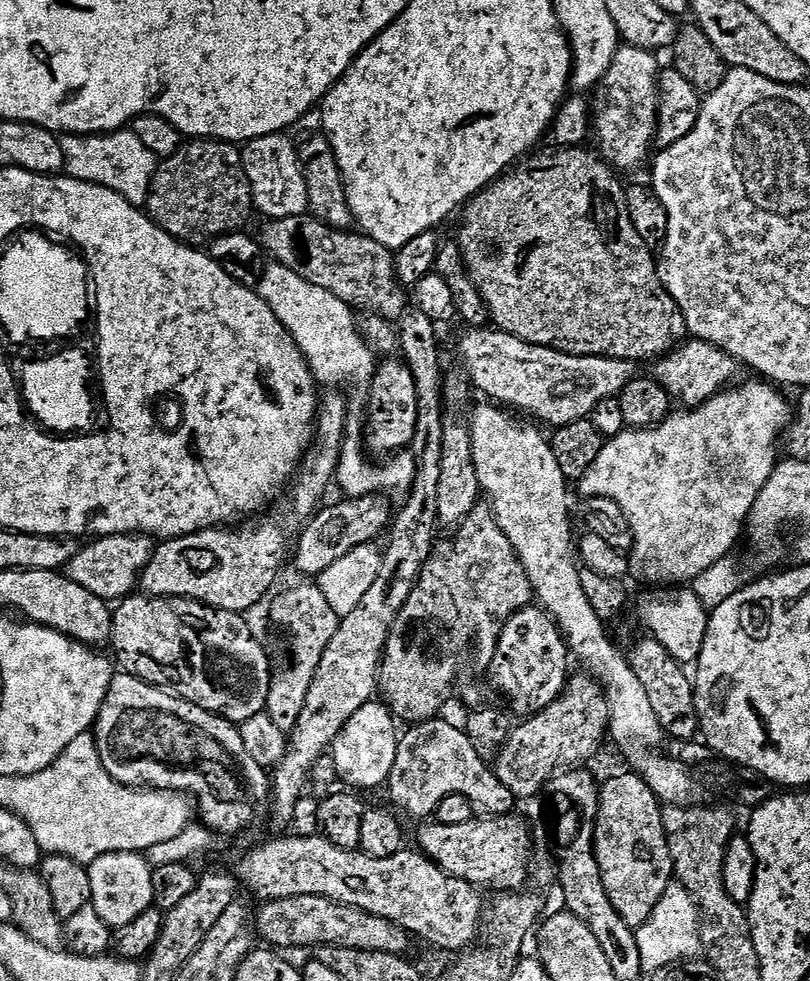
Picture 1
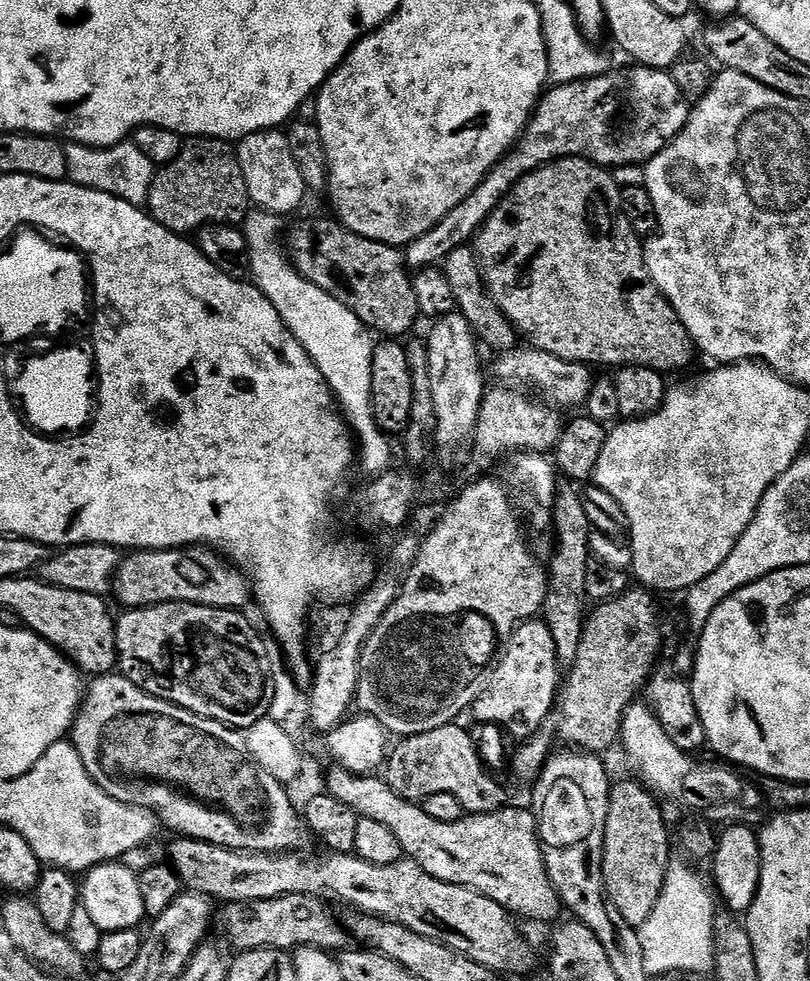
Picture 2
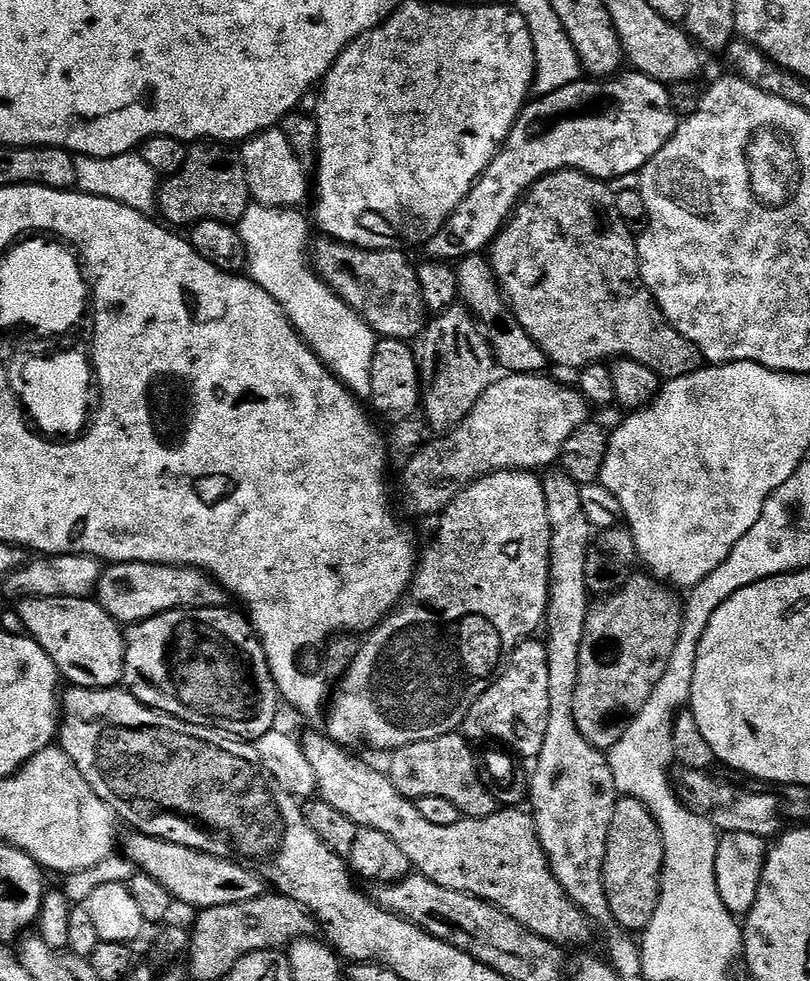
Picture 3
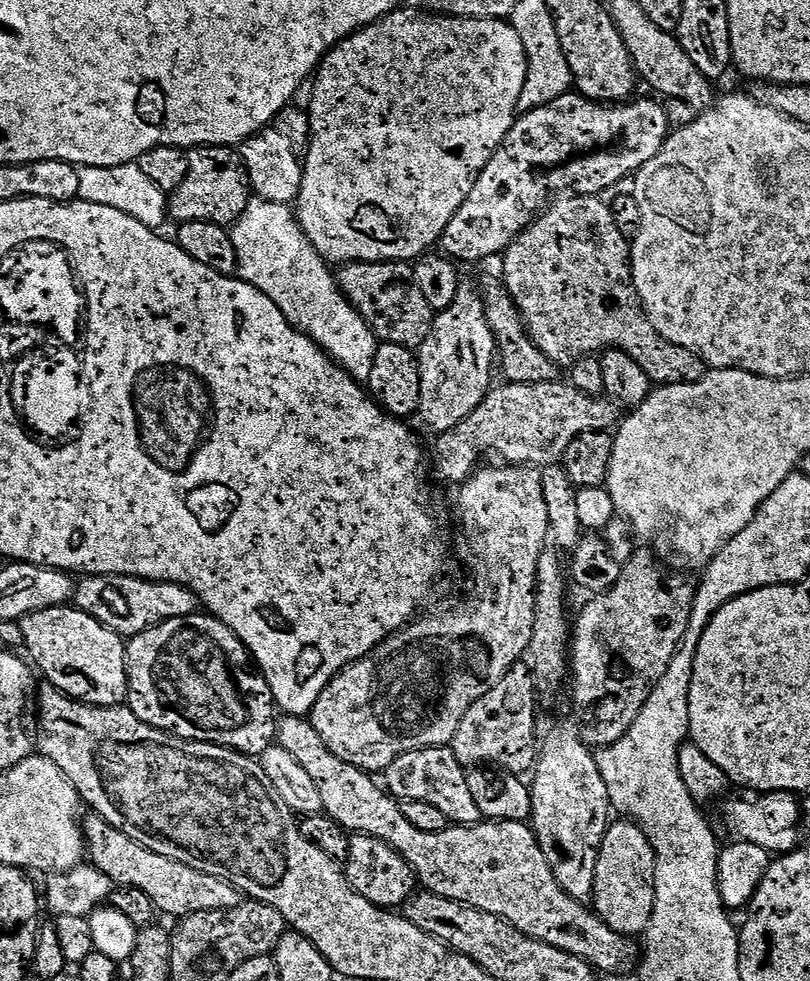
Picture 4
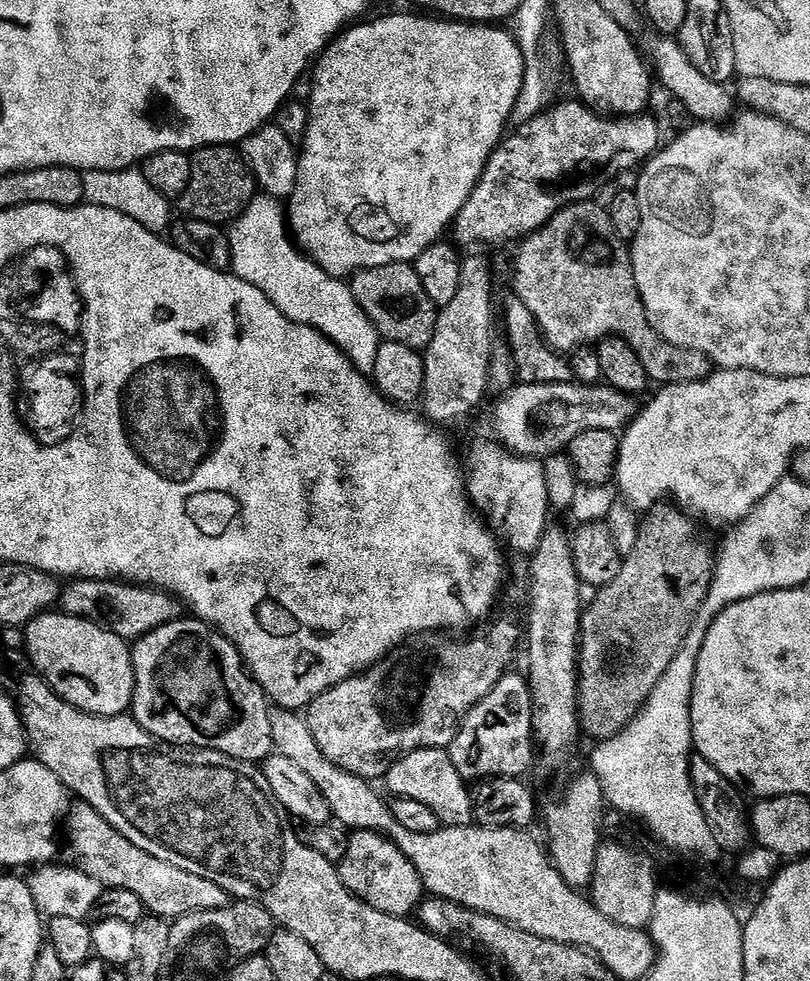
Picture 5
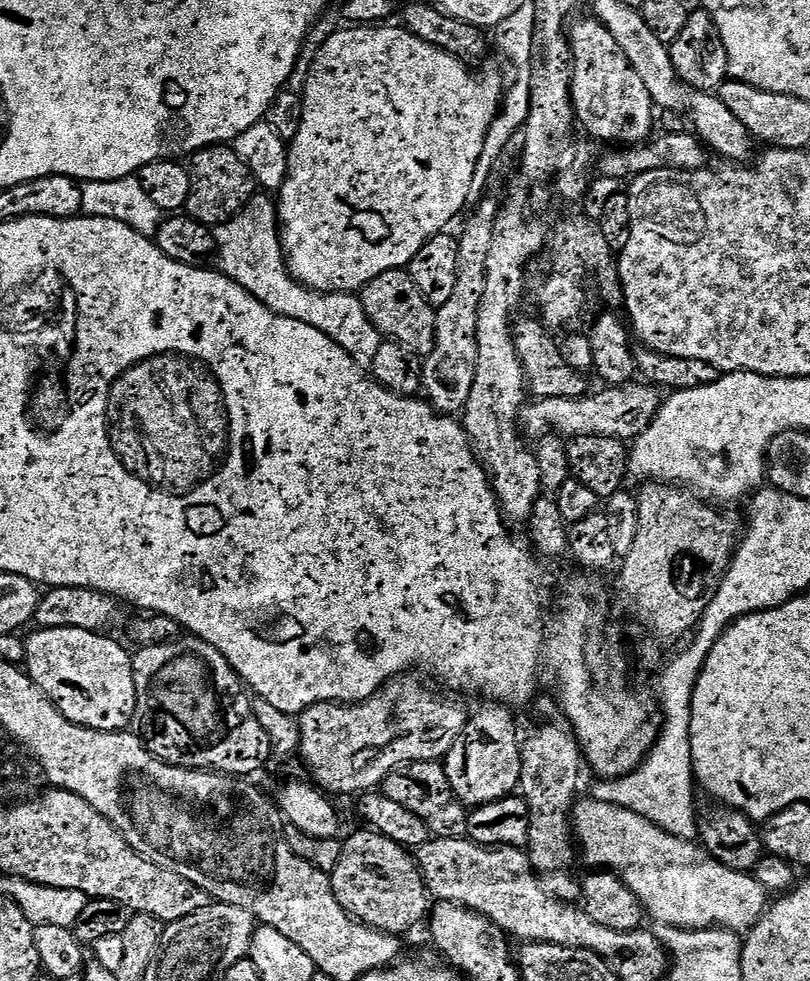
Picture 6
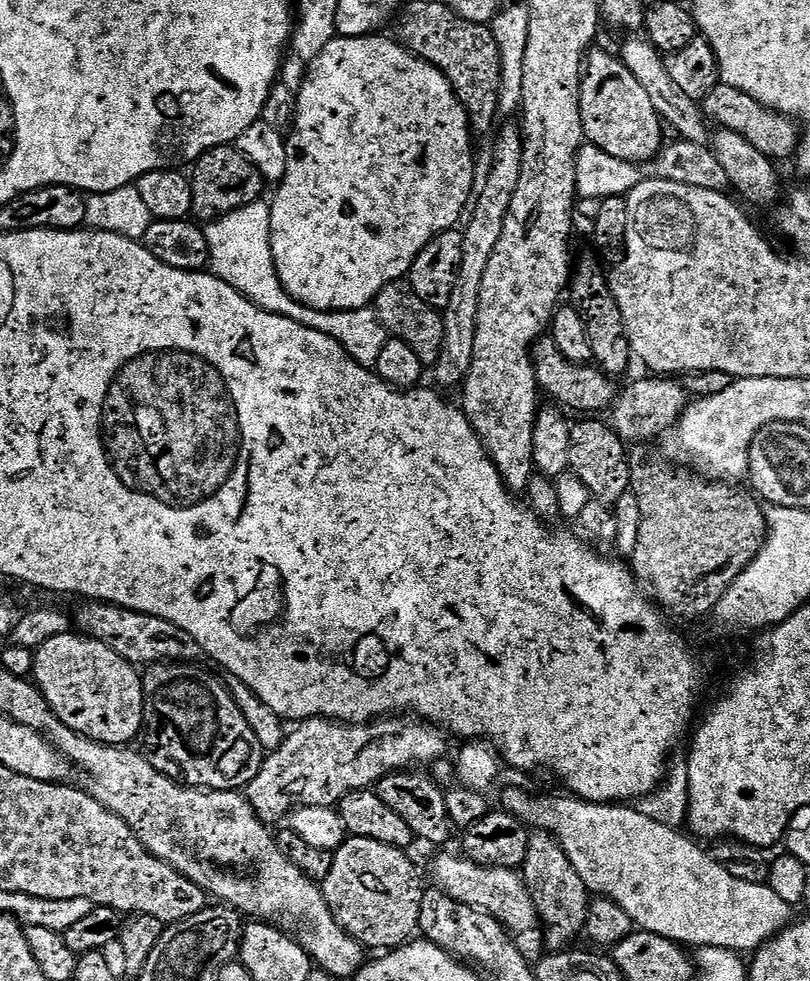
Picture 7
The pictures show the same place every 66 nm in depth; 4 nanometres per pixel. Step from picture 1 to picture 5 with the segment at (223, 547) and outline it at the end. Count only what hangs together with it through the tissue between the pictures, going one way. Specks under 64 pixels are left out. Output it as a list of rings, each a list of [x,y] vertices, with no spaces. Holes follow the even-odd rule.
[[[69,579],[61,587],[58,608],[67,616],[92,620],[129,642],[135,642],[146,633],[181,619],[182,616],[181,601],[175,596],[119,580]]]

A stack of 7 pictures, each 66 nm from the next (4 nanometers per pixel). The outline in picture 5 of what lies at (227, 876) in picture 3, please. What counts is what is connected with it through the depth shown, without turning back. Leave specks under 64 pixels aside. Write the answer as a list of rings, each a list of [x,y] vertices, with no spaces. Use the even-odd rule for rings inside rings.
[[[76,802],[71,808],[72,805],[66,812],[71,863],[96,879],[104,890],[128,890],[142,900],[151,915],[163,916],[169,922],[191,912],[228,907],[230,897],[220,886],[214,886],[214,882],[198,878],[196,874],[186,874],[186,870],[178,870],[178,866],[170,866],[170,862],[161,862],[159,858],[154,858],[154,854],[138,850],[130,838],[118,834],[118,830],[114,830],[114,826],[110,826],[110,822],[106,822],[106,818],[102,818],[102,814],[89,804]]]

